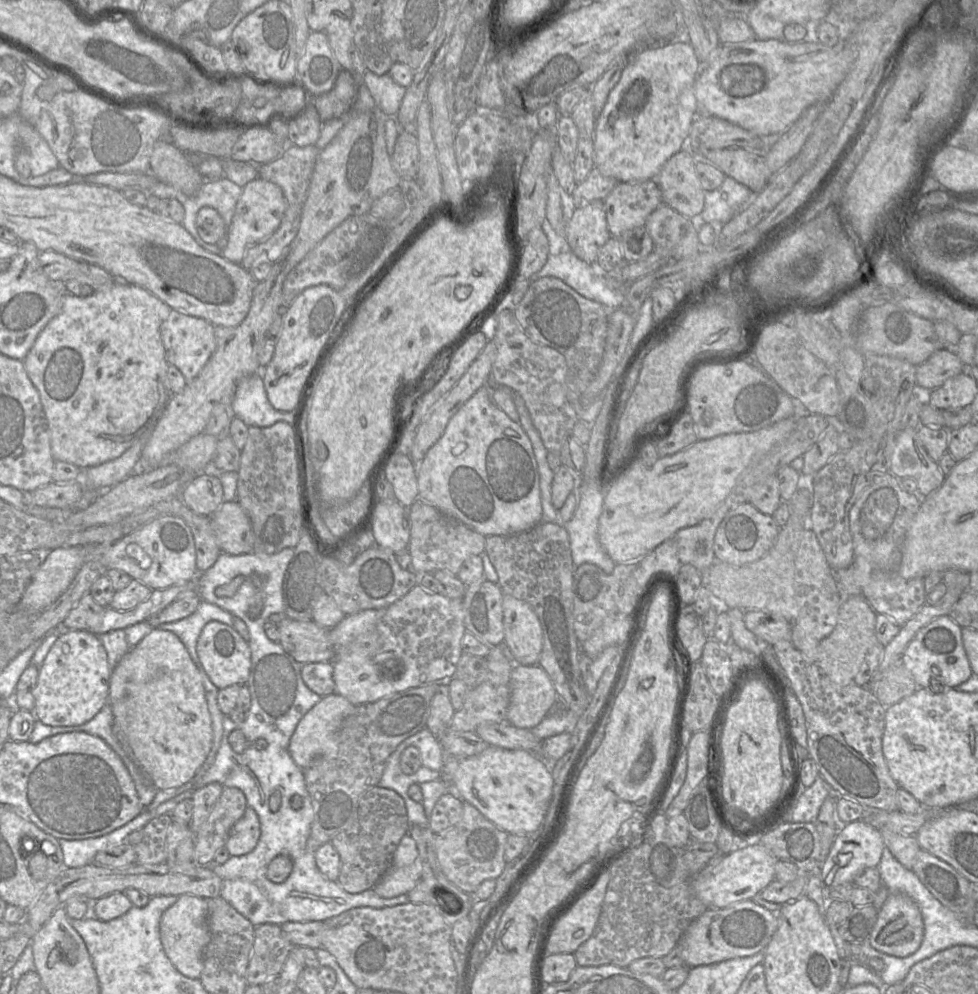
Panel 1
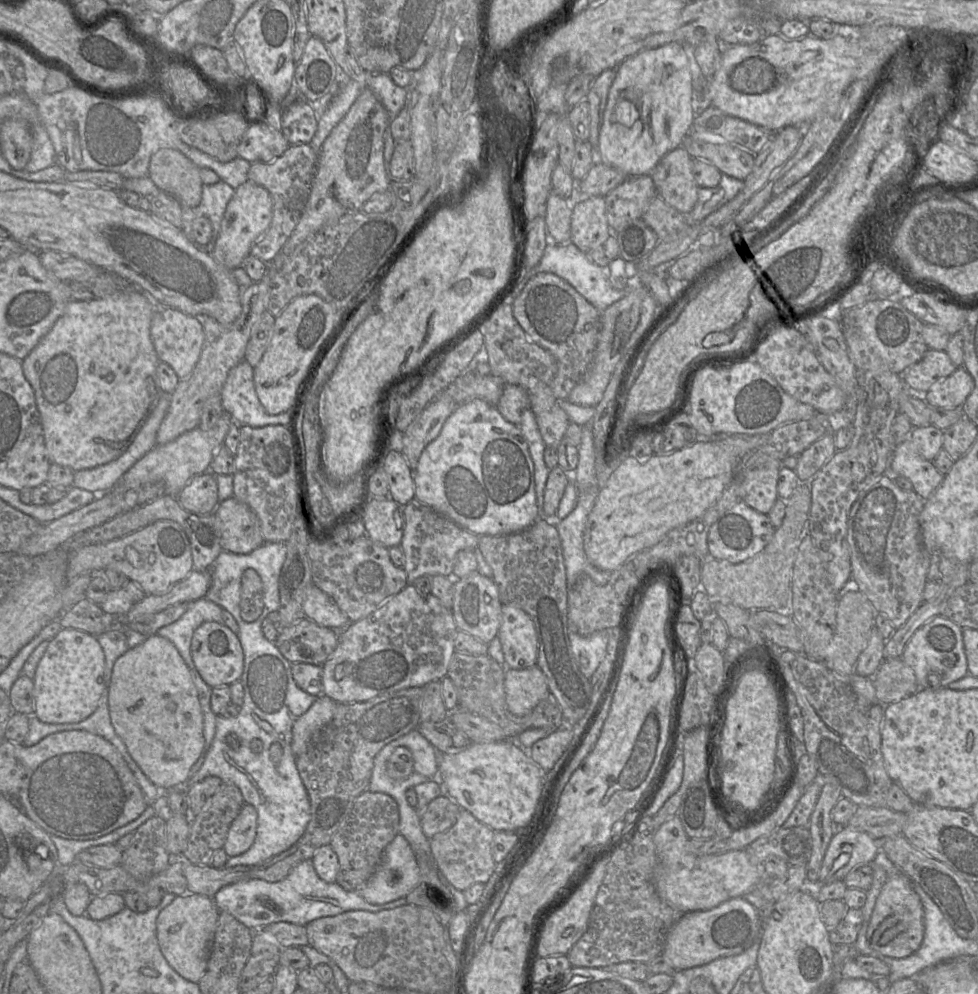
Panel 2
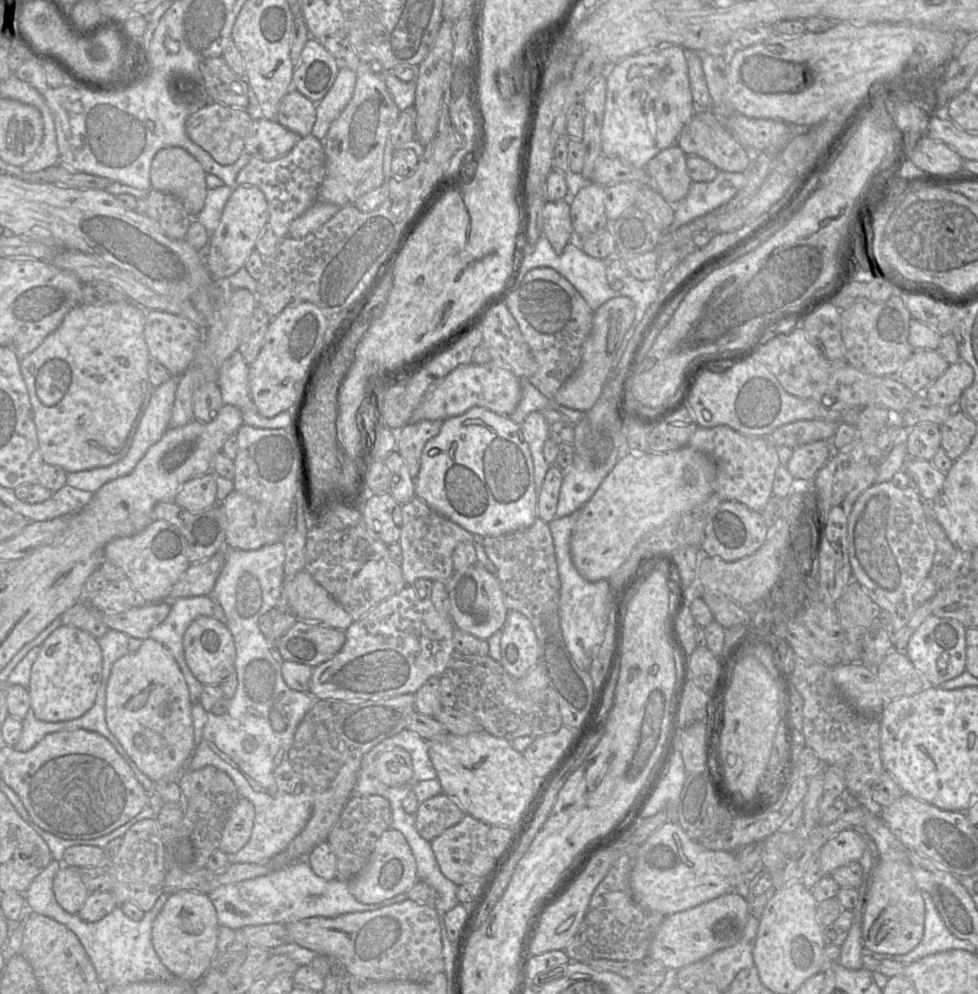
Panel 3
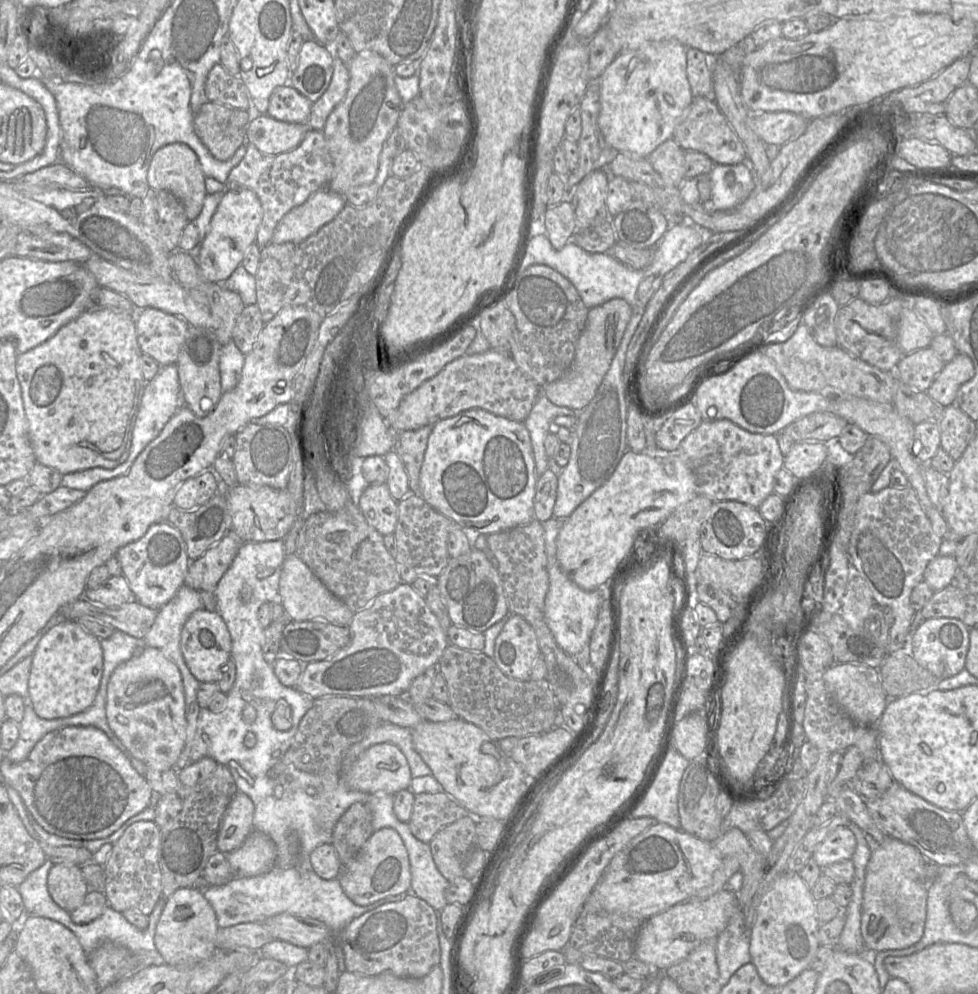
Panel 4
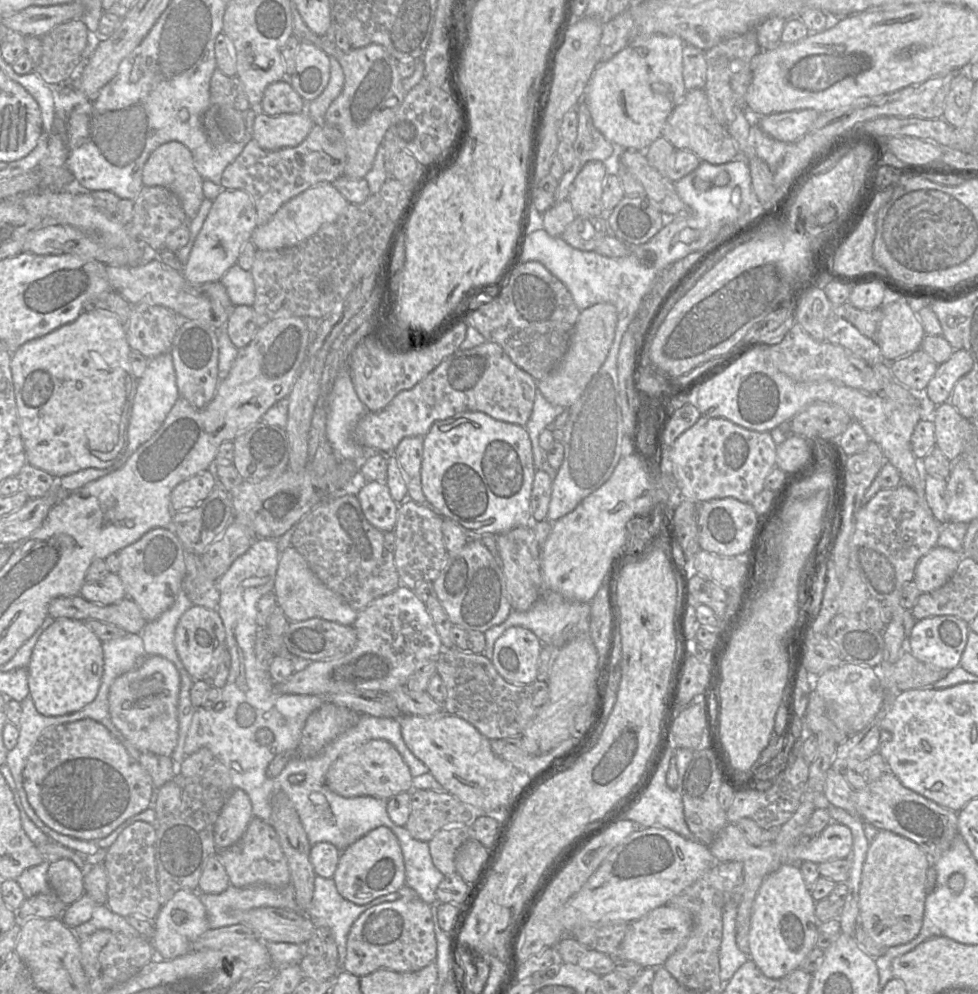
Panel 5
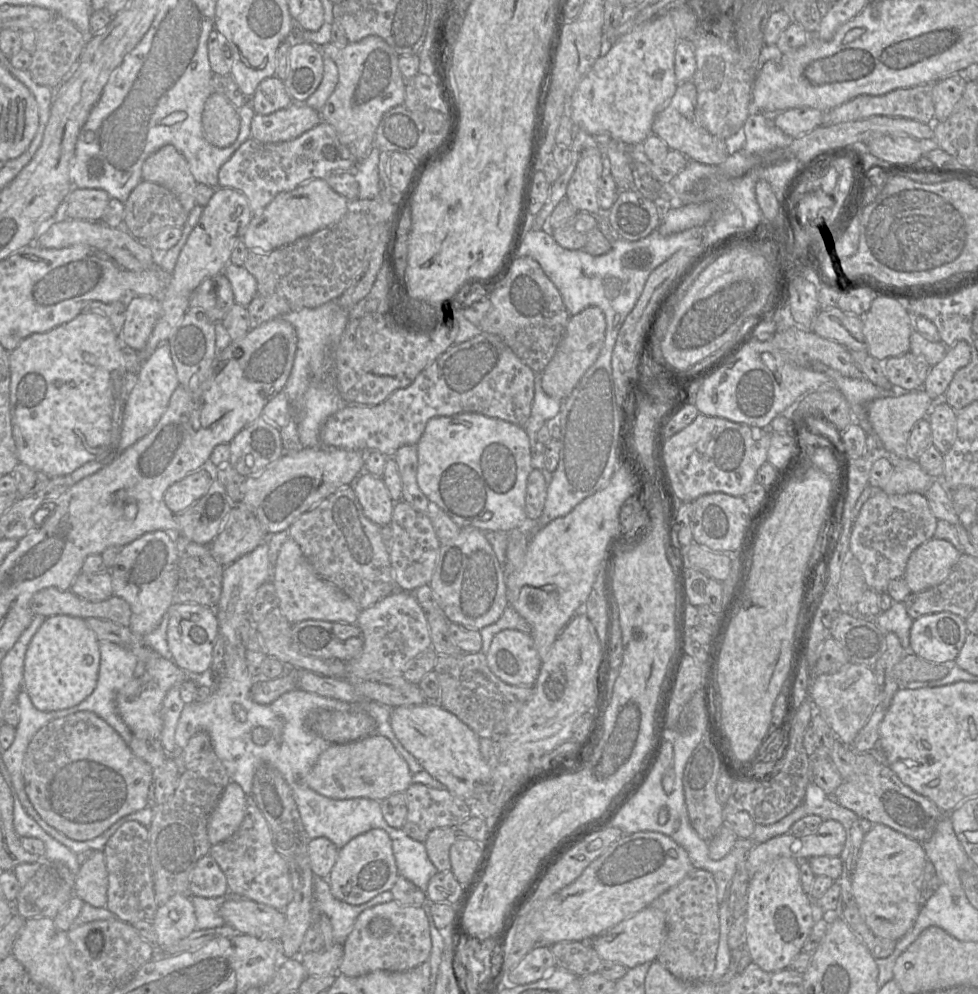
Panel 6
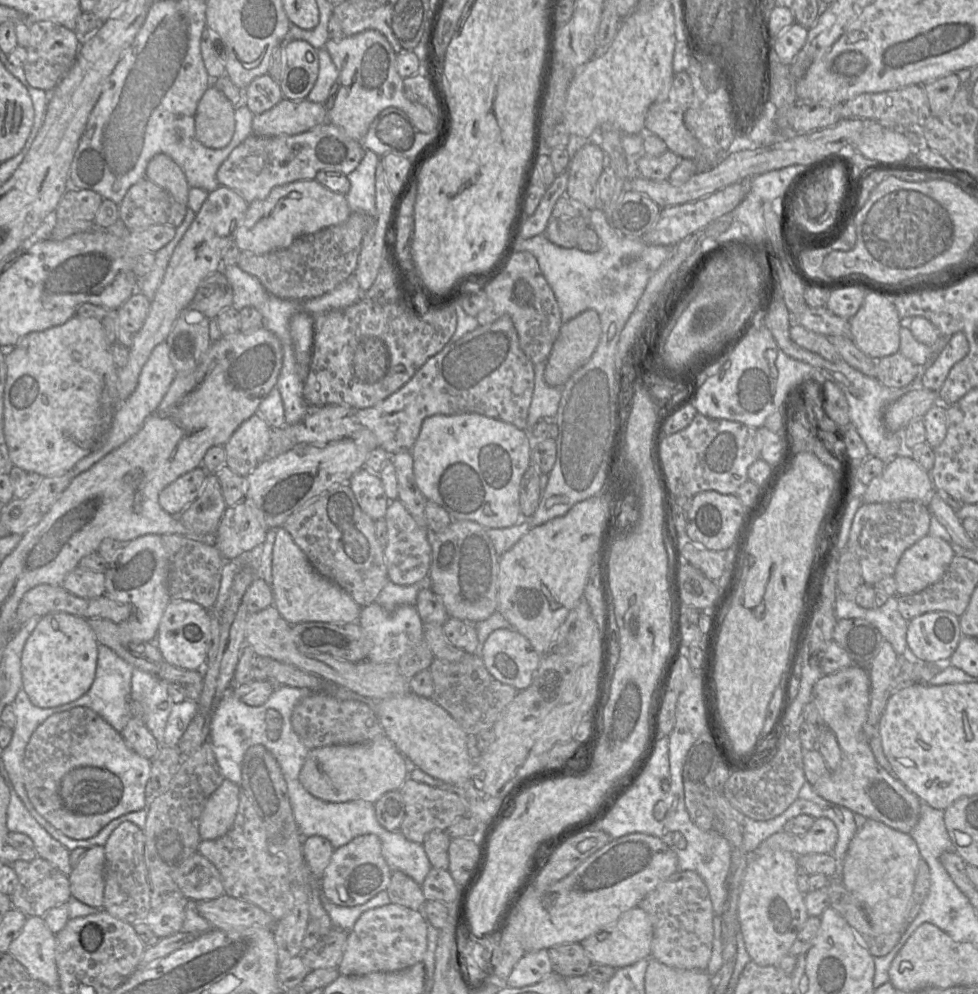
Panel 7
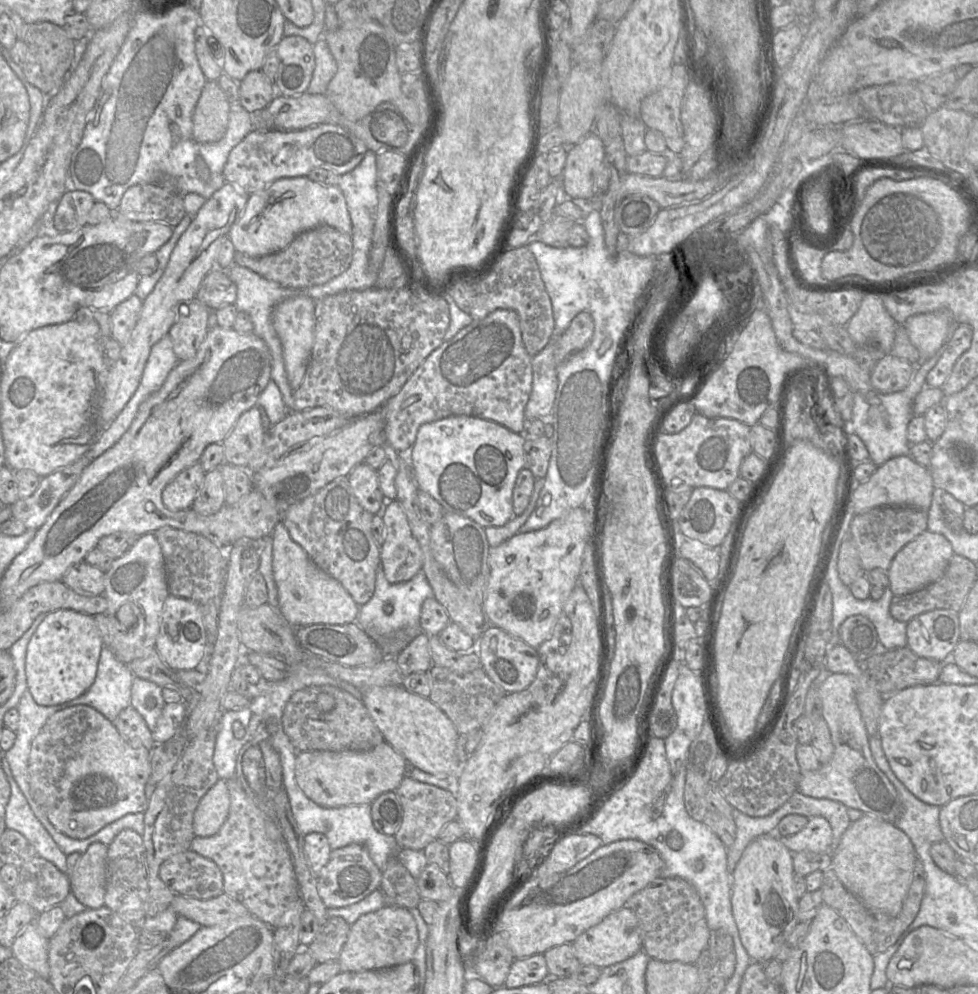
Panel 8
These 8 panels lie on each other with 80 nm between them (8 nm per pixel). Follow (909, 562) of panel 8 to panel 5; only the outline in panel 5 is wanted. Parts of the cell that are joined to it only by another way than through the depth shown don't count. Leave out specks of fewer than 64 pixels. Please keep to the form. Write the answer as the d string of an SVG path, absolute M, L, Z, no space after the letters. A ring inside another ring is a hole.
M934 546L917 562L913 581L921 593L942 587L955 572L962 556L953 550Z

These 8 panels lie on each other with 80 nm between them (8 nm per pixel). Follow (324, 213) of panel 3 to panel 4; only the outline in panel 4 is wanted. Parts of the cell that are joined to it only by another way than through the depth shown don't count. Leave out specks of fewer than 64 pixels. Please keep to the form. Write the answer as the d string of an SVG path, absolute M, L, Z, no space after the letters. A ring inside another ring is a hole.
M322 188L303 204L283 216L275 228L271 243L301 242L331 222L345 207L347 201L340 195Z

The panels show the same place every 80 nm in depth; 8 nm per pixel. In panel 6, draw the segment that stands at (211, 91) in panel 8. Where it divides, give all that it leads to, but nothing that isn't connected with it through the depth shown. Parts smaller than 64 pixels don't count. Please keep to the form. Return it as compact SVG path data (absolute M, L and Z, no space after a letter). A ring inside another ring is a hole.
M212 93L204 104L202 112L204 138L211 145L225 148L232 145L240 131L240 117L226 97Z

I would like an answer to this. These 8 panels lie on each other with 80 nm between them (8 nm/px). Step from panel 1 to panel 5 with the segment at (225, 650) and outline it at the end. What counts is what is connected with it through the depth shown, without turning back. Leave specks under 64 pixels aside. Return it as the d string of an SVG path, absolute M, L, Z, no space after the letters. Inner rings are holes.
M193 605L180 618L174 635L179 659L193 680L209 681L215 677L221 656L226 648L226 632L216 610Z

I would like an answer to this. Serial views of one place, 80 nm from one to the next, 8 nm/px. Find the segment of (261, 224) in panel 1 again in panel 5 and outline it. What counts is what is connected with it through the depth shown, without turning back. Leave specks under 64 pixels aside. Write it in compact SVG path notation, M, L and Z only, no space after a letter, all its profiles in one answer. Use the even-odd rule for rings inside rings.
M223 189L213 200L181 274L191 284L220 281L229 268L237 263L242 247L251 241L251 235L256 227L257 212L249 193L244 190Z

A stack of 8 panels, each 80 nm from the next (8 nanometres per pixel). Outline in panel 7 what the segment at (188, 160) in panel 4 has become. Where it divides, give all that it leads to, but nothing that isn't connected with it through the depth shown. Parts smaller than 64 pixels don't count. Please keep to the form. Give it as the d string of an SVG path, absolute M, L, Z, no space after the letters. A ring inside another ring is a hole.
M157 154L148 162L145 179L163 188L181 205L187 206L190 187L182 169L168 155Z

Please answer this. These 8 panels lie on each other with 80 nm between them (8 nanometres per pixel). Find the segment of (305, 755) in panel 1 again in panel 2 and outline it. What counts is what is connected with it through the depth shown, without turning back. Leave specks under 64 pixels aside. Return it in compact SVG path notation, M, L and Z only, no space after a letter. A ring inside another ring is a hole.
M321 695L307 712L295 720L292 730L292 752L295 757L306 752L315 734L331 722L336 704L328 696Z

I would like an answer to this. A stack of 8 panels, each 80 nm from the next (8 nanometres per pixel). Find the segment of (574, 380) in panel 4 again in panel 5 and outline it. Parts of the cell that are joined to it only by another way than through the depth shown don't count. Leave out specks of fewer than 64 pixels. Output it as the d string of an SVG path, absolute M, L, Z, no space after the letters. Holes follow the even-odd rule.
M598 303L581 310L564 357L545 378L538 381L538 390L548 402L568 409L581 397L587 384L607 358L617 320L617 309L610 303Z

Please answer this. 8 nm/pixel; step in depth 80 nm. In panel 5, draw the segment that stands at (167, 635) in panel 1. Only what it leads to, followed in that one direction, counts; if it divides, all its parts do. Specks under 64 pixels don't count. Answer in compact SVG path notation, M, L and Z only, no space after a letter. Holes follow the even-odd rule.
M147 656L143 665L114 680L108 695L111 720L122 735L140 752L171 757L178 743L177 706L180 674L161 656Z

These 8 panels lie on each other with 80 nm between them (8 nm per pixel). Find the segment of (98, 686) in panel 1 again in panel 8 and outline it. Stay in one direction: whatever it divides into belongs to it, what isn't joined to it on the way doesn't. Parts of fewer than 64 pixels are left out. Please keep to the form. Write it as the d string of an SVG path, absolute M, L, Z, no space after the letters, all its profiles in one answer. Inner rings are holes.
M69 609L48 613L26 648L27 689L35 702L41 706L59 705L83 695L95 681L103 647L92 616Z

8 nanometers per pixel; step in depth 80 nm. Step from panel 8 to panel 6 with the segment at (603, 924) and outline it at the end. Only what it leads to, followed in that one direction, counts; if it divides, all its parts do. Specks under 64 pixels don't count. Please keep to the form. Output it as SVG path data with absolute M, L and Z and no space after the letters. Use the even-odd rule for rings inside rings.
M649 906L629 917L628 919L620 922L609 930L603 932L603 934L598 935L589 941L581 942L589 943L589 945L591 945L591 947L597 952L601 960L617 962L624 965L627 969L630 969L646 962L655 961L666 935L667 926L665 914L656 908Z

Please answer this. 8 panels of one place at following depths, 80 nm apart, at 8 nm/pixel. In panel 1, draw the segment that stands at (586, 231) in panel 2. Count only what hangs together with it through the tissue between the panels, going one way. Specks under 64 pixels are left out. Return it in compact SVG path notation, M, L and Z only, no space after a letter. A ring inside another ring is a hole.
M604 200L577 207L565 230L570 250L588 264L596 262L599 249L610 237Z

